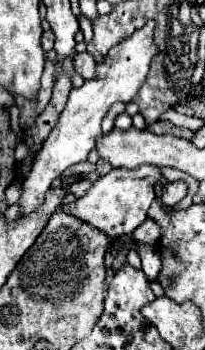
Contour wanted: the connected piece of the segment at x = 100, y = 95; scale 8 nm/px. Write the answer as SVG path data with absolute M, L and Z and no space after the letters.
M148 22L140 30L136 30L130 38L116 44L106 54L106 60L98 64L98 76L94 80L84 80L84 84L80 88L70 90L68 102L66 102L54 130L44 140L42 148L40 148L40 152L38 152L34 164L32 164L32 170L30 170L28 178L24 180L22 196L20 196L22 216L34 212L34 208L44 204L48 188L52 186L52 182L56 178L60 178L60 174L66 168L70 168L72 164L84 162L88 158L90 150L96 146L96 138L102 134L100 122L106 116L108 108L114 102L128 104L138 94L140 86L146 82L150 62L158 52L158 46L154 44L154 28L156 28L156 24Z

